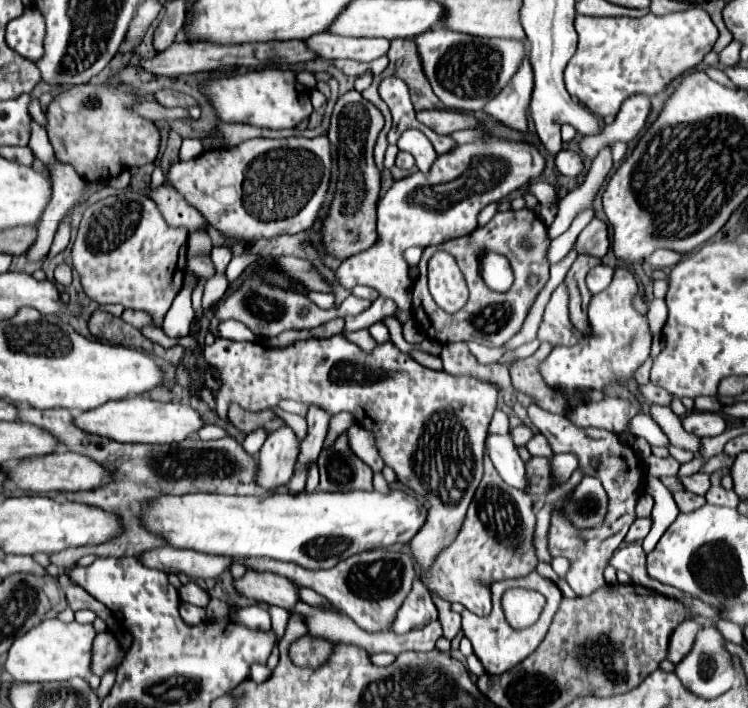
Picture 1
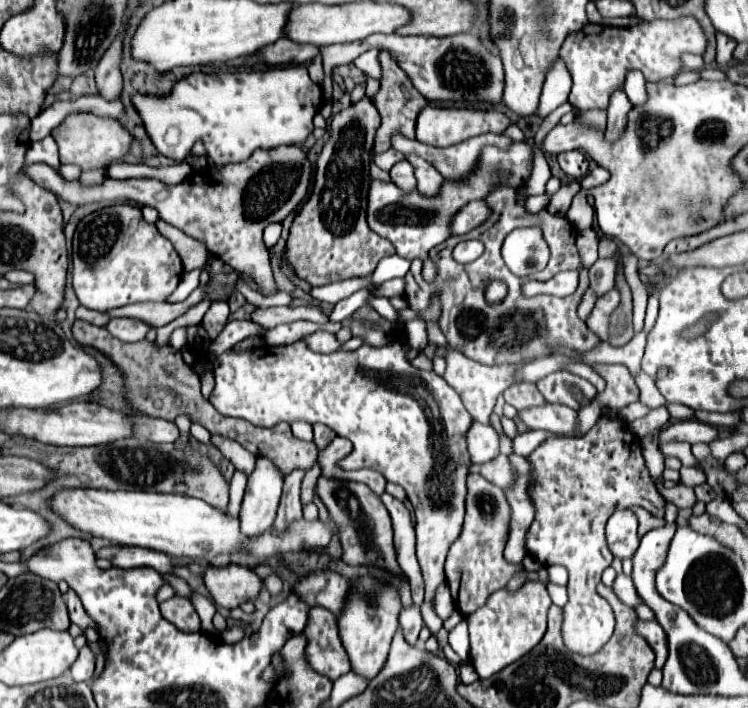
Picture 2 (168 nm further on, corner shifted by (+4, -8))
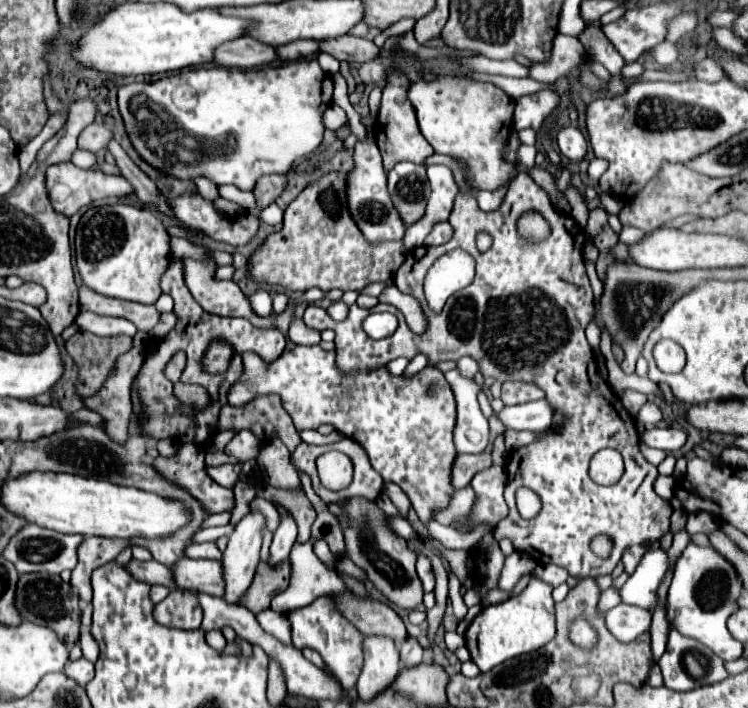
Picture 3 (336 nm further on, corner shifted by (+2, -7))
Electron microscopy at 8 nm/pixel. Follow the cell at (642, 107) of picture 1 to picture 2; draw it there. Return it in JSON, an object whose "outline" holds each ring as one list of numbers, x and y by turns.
{"outline":[[629,72,625,80,625,94,633,108,643,106,647,102,647,84,641,72]]}

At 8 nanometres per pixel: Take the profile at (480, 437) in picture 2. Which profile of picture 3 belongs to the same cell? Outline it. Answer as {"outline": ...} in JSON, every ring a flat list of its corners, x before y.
{"outline":[[459,371,445,373,457,401,457,423,453,429,453,443,457,453,479,453,489,445,489,425,479,409,477,381,463,377]]}

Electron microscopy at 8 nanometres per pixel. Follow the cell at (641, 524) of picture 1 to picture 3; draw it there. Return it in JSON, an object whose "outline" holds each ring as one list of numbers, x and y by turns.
{"outline":[[637,545,637,547,625,549,625,553,623,553,623,565,625,565,625,573,627,573,627,575,633,575,633,571,637,569,641,557,643,557,649,549,651,549,651,547,645,547,645,545]]}

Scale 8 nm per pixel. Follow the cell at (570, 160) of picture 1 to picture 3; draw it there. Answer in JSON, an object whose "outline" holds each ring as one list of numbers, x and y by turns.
{"outline":[[565,127,557,135,559,151,571,161,581,161,587,155,587,139,577,127]]}

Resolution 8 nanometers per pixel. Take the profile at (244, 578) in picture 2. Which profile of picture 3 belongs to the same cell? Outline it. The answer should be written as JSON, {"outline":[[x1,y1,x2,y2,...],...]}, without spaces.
{"outline":[[183,557,169,569,173,571,173,583,177,589,193,589,197,593,209,593,215,597,223,595,221,561]]}

